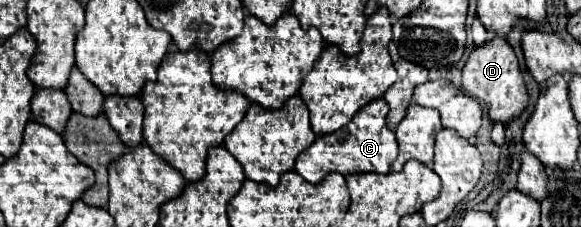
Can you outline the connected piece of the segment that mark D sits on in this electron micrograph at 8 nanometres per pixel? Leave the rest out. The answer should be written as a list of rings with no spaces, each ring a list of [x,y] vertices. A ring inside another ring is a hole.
[[[498,37],[472,49],[462,69],[462,89],[466,91],[466,95],[478,99],[488,109],[492,121],[502,121],[504,125],[510,119],[518,117],[522,109],[528,105],[528,93],[516,53],[506,39],[498,39]]]

